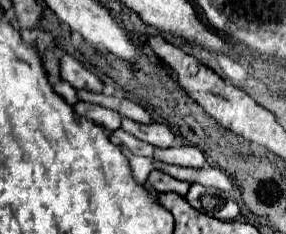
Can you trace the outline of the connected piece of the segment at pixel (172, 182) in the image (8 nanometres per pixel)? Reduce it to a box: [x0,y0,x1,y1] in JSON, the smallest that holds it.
[147,171,189,195]

